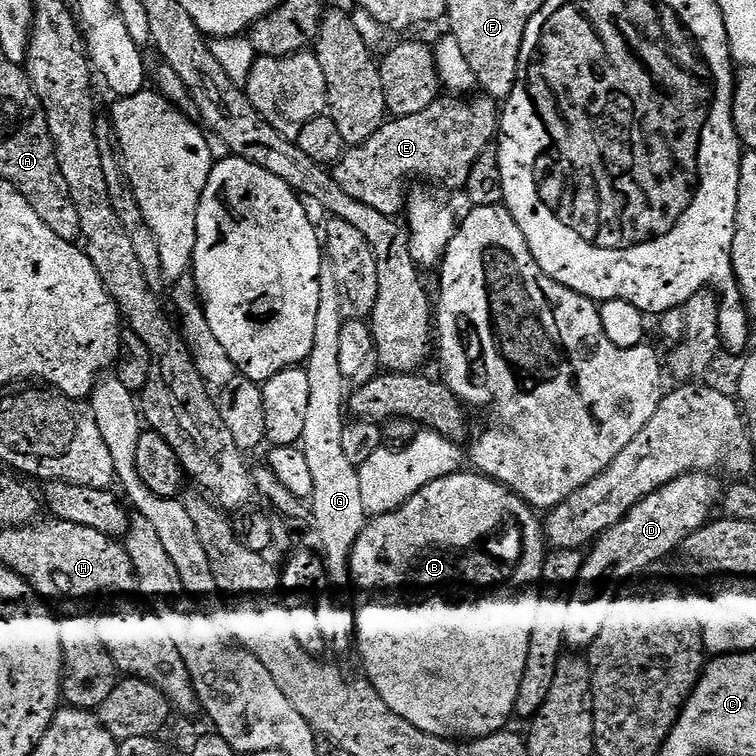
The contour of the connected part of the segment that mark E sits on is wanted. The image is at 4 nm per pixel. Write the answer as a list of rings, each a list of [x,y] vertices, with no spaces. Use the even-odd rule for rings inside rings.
[[[483,94],[448,99],[452,100],[436,100],[422,114],[389,119],[369,140],[349,147],[331,165],[334,182],[350,198],[393,218],[405,211],[411,176],[463,189],[470,178],[472,163],[489,151],[491,140],[493,143],[497,139],[502,108],[491,96]]]

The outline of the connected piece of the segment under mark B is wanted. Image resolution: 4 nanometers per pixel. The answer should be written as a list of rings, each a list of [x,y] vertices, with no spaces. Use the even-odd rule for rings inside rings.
[[[461,470],[450,474],[446,478],[438,478],[434,482],[430,482],[425,486],[425,488],[420,488],[418,494],[411,496],[408,501],[404,503],[400,508],[395,508],[393,512],[387,512],[381,516],[371,517],[367,521],[365,528],[361,532],[361,536],[358,537],[357,541],[354,542],[353,552],[351,556],[351,569],[352,569],[352,579],[351,583],[353,585],[357,584],[364,592],[405,592],[404,600],[392,600],[389,604],[383,604],[380,600],[372,600],[369,604],[364,604],[360,609],[355,609],[354,612],[354,621],[356,623],[356,630],[354,633],[354,648],[358,653],[360,652],[360,660],[364,663],[364,672],[363,675],[366,677],[369,684],[374,686],[374,690],[382,698],[382,702],[386,702],[386,706],[390,706],[390,710],[394,710],[394,714],[398,714],[398,718],[406,718],[406,722],[410,722],[410,726],[418,726],[418,730],[422,730],[426,734],[434,734],[435,736],[440,736],[444,740],[477,740],[483,736],[489,736],[495,732],[501,731],[505,727],[504,724],[508,719],[513,719],[515,710],[516,710],[516,699],[518,698],[518,685],[522,682],[522,674],[526,670],[526,654],[530,654],[530,634],[534,634],[534,618],[538,614],[538,606],[540,605],[541,593],[538,591],[538,588],[535,588],[532,584],[539,585],[541,583],[543,574],[544,574],[544,558],[546,555],[546,541],[544,538],[544,529],[543,527],[539,528],[536,532],[536,544],[528,544],[528,550],[526,550],[526,555],[524,556],[524,564],[518,564],[518,566],[513,566],[511,562],[502,562],[501,564],[496,564],[496,556],[490,554],[490,550],[486,550],[484,544],[472,544],[472,546],[464,546],[464,548],[450,548],[450,544],[468,544],[472,542],[474,538],[478,538],[480,534],[484,534],[488,528],[492,528],[492,525],[496,524],[496,520],[492,520],[494,512],[488,512],[488,488],[496,488],[496,496],[504,496],[504,504],[525,504],[524,499],[521,496],[516,495],[511,488],[507,490],[502,490],[502,484],[494,486],[494,478],[491,475],[479,476],[476,472],[467,472],[467,470]]]

